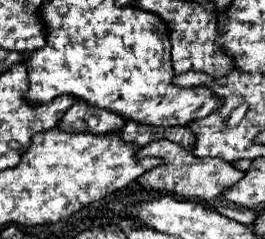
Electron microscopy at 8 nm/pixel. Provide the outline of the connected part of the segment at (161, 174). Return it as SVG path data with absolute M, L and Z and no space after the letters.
M168 139L148 143L146 147L142 147L138 151L138 155L140 157L152 155L152 157L164 157L166 159L166 163L162 163L156 169L150 169L148 173L144 173L140 177L142 187L172 193L172 195L186 197L186 199L210 201L214 197L222 195L224 191L228 191L228 187L232 187L234 183L238 183L238 179L244 177L244 171L238 171L232 163L224 163L224 159L196 159L196 155L192 155L192 151L180 147L178 143L172 143Z

